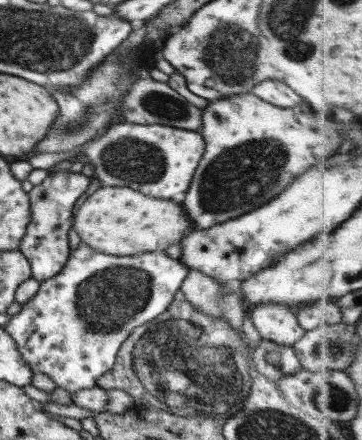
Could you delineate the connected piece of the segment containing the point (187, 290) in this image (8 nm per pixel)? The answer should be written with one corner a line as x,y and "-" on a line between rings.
191,269
181,282
179,291
195,310
217,320
222,317
223,309
223,296
219,293
219,288
220,285
211,277

